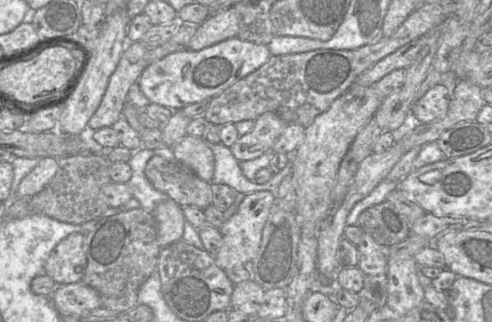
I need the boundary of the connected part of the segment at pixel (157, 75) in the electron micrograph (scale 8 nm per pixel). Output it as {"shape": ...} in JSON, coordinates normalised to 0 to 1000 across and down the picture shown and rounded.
{"shape":[[[476,115],[402,158],[376,152],[343,168],[299,202],[280,264],[307,320],[362,345],[398,317],[429,311],[484,248],[520,220],[549,174],[543,140]]]}

